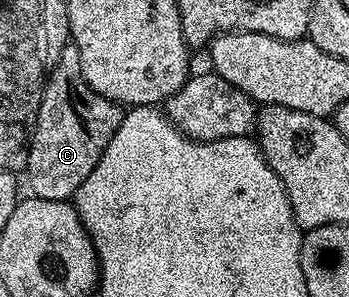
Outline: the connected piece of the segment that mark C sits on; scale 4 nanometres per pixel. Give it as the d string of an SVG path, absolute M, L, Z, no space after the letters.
M68 45L61 53L55 67L50 68L43 84L43 96L39 102L39 112L35 114L35 126L31 133L27 148L27 166L25 176L31 186L30 194L45 201L67 201L74 196L75 190L93 173L97 161L105 153L109 141L113 141L113 133L121 125L124 108L112 99L101 97L87 82L81 73L81 57L74 45Z

